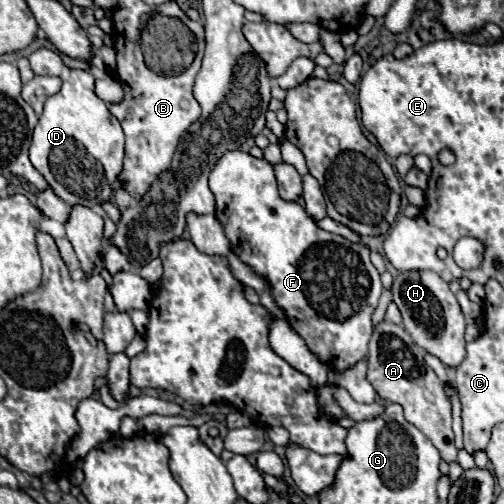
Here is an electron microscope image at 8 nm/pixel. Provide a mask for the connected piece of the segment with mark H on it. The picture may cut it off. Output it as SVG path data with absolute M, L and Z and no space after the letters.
M410 270L400 272L394 278L392 292L394 304L400 308L402 314L402 326L412 336L414 344L420 346L426 354L436 356L446 368L458 368L466 358L466 320L456 296L448 288L448 282L440 280L440 276L430 270Z

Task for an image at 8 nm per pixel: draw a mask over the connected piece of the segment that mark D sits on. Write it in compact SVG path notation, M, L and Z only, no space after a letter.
M70 70L70 80L62 84L62 90L54 96L48 96L44 102L44 112L34 128L34 138L30 146L30 162L34 168L46 178L46 182L54 188L54 192L68 204L82 206L98 206L112 196L112 184L122 168L124 158L124 132L120 122L108 112L106 102L102 102L94 94L94 74L88 70Z

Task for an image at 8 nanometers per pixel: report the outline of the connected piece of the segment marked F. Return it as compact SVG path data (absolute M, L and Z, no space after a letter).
M242 150L226 152L210 172L210 190L216 196L216 218L224 226L232 252L270 284L274 302L284 310L288 324L306 342L310 352L338 372L364 360L372 336L372 314L382 294L380 274L368 256L370 250L352 244L344 236L322 230L296 200L280 198L272 164L264 158L254 158Z

